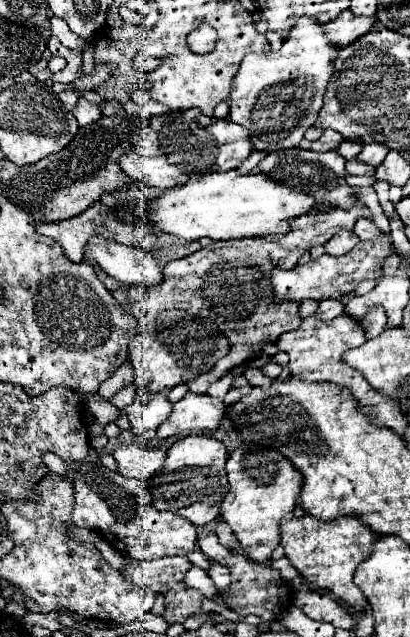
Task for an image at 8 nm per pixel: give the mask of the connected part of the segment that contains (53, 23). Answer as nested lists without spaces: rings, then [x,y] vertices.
[[[52,17],[50,19],[50,33],[52,33],[52,37],[56,37],[58,41],[62,41],[66,47],[70,47],[70,49],[84,49],[84,45],[86,45],[86,41],[82,39],[82,37],[78,37],[78,35],[74,35],[72,31],[70,31],[70,27],[68,27],[68,23],[66,21],[62,21],[62,19],[58,19],[58,17]]]

